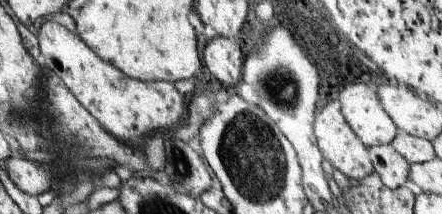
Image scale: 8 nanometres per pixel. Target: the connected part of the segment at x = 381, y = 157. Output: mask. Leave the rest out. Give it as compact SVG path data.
M381 145L368 148L368 155L374 171L389 189L404 186L409 179L411 164L405 157L395 151L393 145Z

